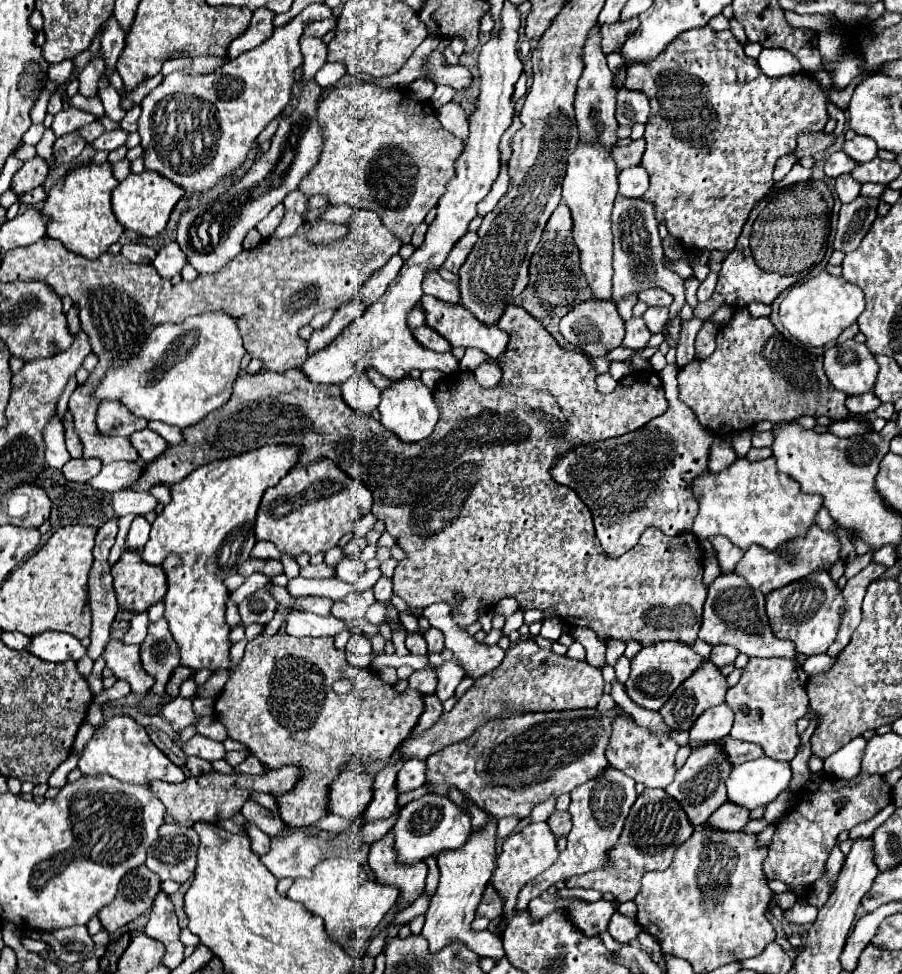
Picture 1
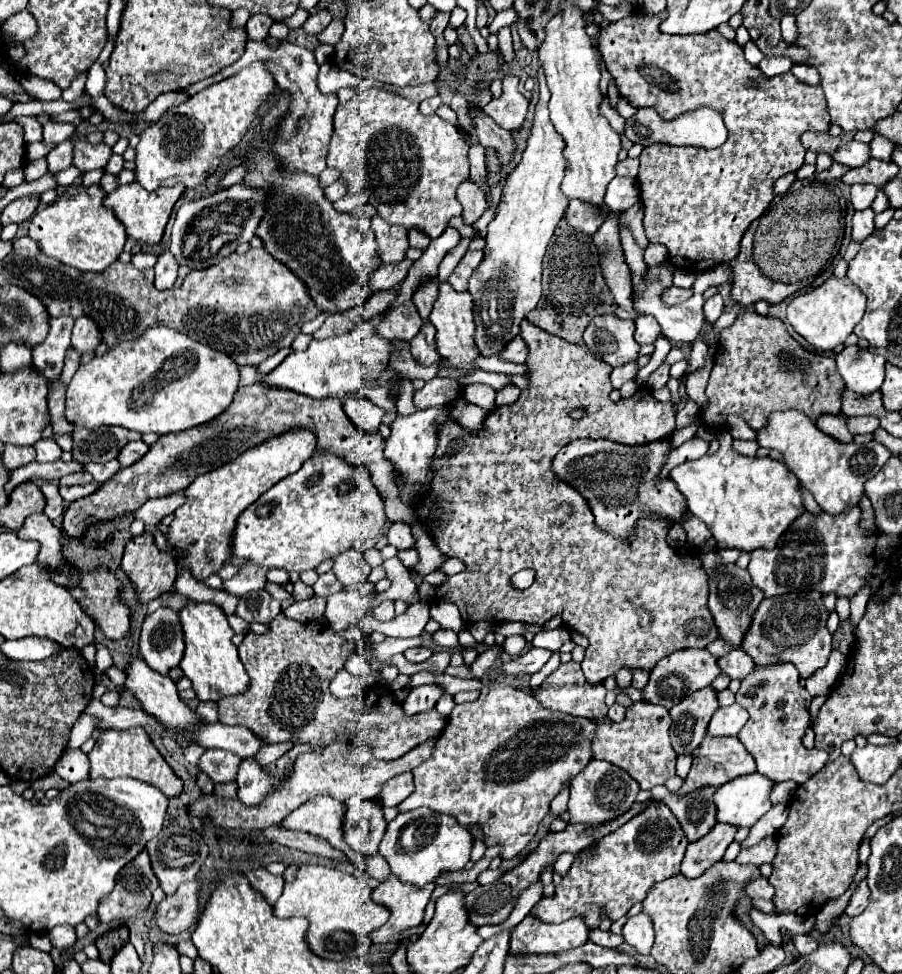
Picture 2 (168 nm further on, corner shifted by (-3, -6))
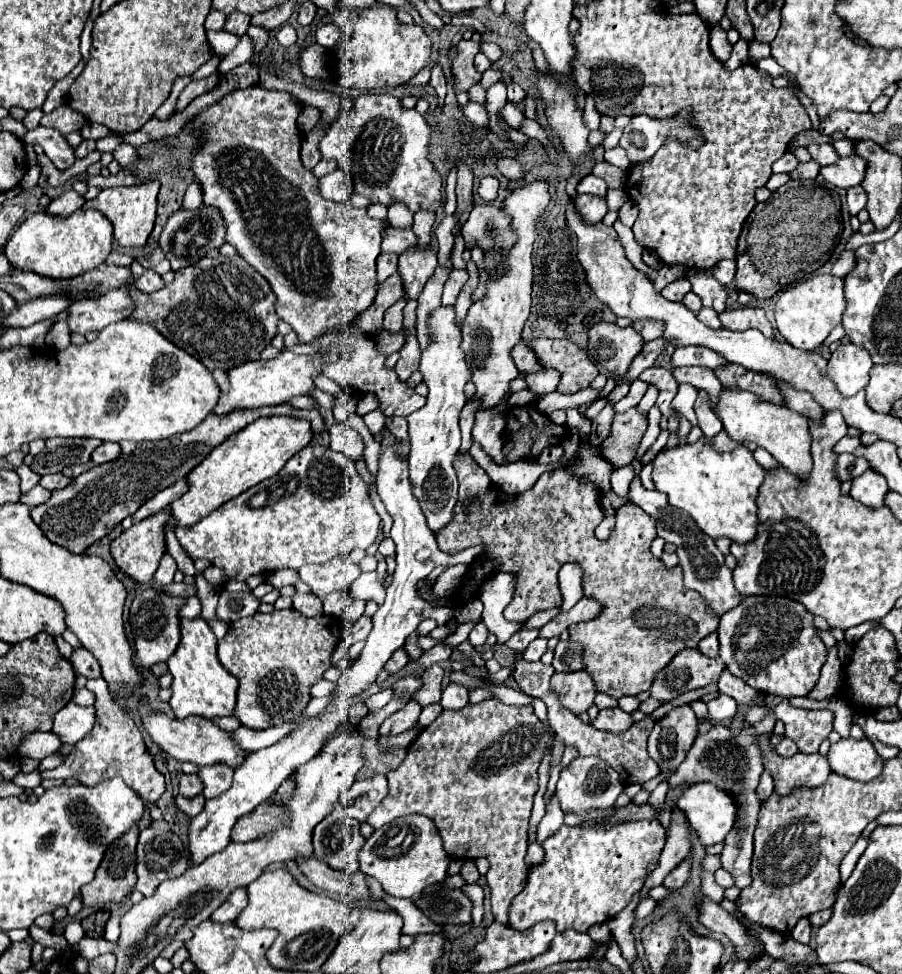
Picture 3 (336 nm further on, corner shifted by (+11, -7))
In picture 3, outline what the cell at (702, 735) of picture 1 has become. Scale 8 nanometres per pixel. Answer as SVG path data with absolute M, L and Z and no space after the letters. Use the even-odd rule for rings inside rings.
M720 695L712 701L708 701L708 717L714 721L714 723L724 723L728 721L730 717L734 717L736 713L736 701L728 695Z

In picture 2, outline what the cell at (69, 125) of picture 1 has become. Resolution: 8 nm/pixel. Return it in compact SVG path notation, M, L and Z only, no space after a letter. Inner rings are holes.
M70 140L58 144L58 146L46 156L46 162L48 162L48 172L50 172L50 174L58 174L58 172L66 170L68 166L72 166Z

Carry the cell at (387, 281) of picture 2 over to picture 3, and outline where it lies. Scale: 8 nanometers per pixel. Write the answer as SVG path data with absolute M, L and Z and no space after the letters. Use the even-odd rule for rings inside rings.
M382 253L382 255L378 255L378 261L376 261L378 283L386 281L390 275L396 273L396 263L398 263L398 255L394 255L394 253Z

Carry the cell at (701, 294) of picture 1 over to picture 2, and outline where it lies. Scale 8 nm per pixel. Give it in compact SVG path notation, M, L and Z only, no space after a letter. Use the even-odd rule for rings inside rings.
M716 294L716 296L712 296L712 298L706 300L704 314L706 314L708 322L716 322L722 316L722 312L724 312L724 302L722 302L720 294Z

